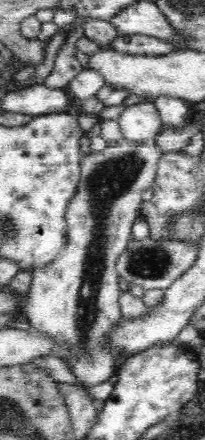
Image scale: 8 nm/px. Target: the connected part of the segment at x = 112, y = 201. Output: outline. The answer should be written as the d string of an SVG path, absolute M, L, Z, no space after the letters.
M155 137L135 142L129 139L107 144L104 150L91 150L80 157L80 183L77 192L67 204L65 223L67 223L67 244L53 262L35 268L32 272L32 285L23 310L27 321L38 334L58 343L60 353L56 355L66 361L66 365L77 377L80 384L95 386L101 382L114 380L119 350L111 344L111 336L123 319L120 307L121 288L116 262L128 248L133 238L131 228L140 212L141 193L156 182L157 164L164 155Z

